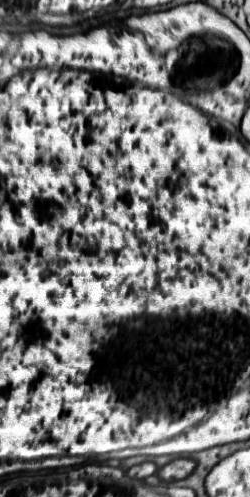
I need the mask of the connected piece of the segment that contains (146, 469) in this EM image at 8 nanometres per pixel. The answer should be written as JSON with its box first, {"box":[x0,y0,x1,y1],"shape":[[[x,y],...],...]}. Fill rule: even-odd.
{"box":[127,462,157,480],"shape":[[[143,462],[143,464],[139,464],[139,466],[129,468],[129,470],[127,470],[127,476],[129,476],[129,478],[139,478],[139,480],[143,480],[143,478],[155,474],[155,472],[157,472],[157,466],[155,466],[153,462]]]}

